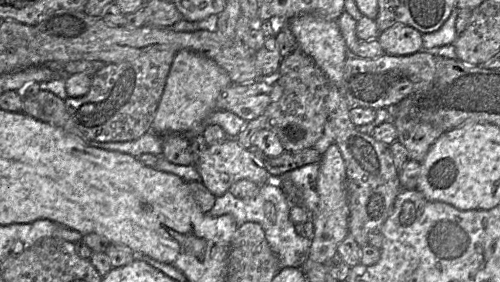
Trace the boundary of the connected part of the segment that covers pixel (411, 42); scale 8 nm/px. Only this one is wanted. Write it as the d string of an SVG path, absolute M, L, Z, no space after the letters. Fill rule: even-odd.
M401 23L381 32L378 41L385 54L390 55L411 55L423 49L422 33Z

